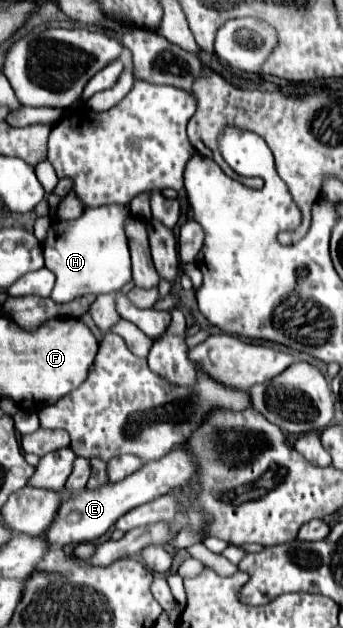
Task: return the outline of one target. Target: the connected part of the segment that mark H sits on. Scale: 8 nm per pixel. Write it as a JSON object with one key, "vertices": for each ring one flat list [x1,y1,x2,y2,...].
{"vertices":[[101,205,101,207,85,207,79,219,73,221,53,221,45,239,45,267,55,273,57,281,51,293,51,299,57,303,69,303,75,297,93,293,113,293,121,291,131,281,131,255,129,243,125,239,125,205]]}

